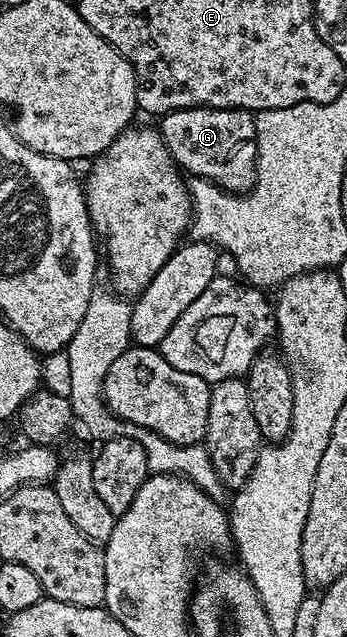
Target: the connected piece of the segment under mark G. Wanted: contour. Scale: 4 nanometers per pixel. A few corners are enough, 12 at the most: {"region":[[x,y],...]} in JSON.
{"region":[[248,110],[162,114],[184,174],[233,193],[255,186]]}

